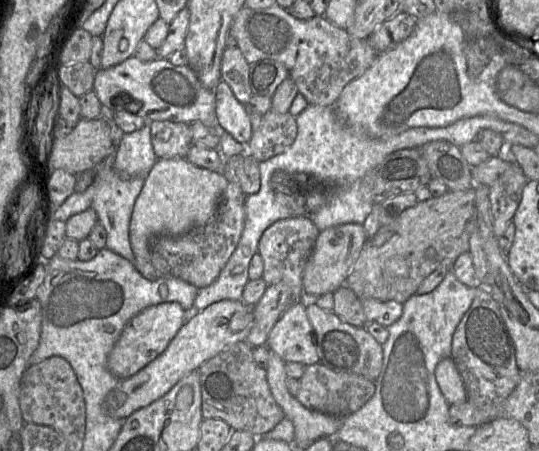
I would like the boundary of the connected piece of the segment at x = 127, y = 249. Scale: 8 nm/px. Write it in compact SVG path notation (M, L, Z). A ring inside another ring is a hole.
M112 168L88 169L95 170L94 197L91 208L96 212L98 221L102 224L107 233L106 248L129 260L134 265L135 256L130 244L130 220L136 198L138 197L146 176L136 176L132 179L121 178Z

